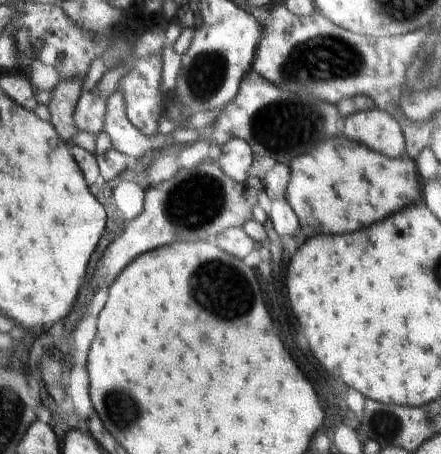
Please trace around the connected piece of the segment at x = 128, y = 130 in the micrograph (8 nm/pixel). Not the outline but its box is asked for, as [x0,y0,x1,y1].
[103,86,179,160]

